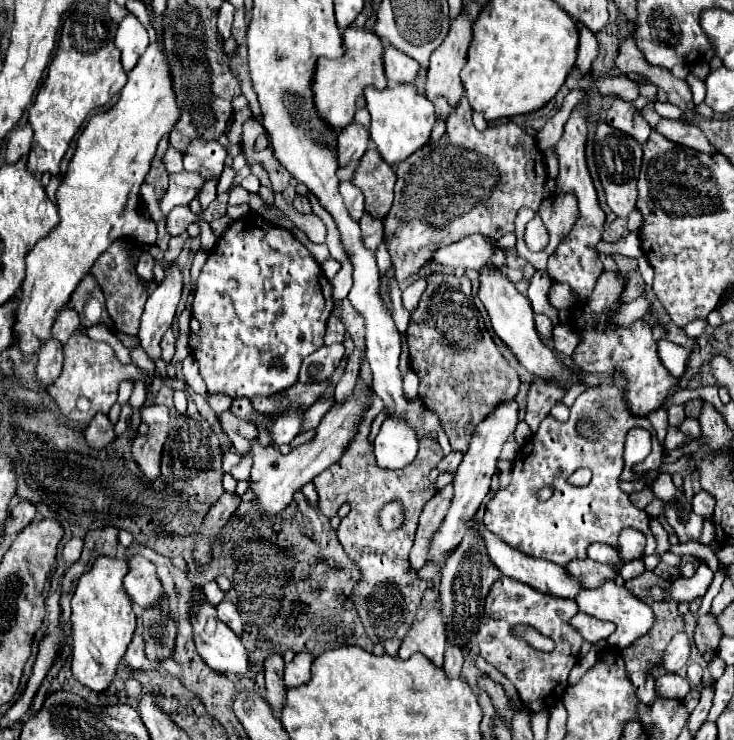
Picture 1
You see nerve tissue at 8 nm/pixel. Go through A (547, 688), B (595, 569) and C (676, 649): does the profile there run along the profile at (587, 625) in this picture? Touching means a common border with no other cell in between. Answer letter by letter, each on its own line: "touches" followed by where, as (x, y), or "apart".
A: touches (574, 627)
B: apart
C: apart

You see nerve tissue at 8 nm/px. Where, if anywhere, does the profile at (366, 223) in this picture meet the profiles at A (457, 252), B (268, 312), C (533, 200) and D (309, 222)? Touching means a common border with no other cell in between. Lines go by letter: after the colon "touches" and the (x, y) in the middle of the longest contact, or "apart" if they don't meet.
A: apart
B: apart
C: touches (383, 229)
D: apart

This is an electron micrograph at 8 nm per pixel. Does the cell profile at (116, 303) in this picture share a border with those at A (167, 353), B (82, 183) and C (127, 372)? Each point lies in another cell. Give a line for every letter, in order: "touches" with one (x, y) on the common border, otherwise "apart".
A: apart
B: touches (99, 256)
C: apart

